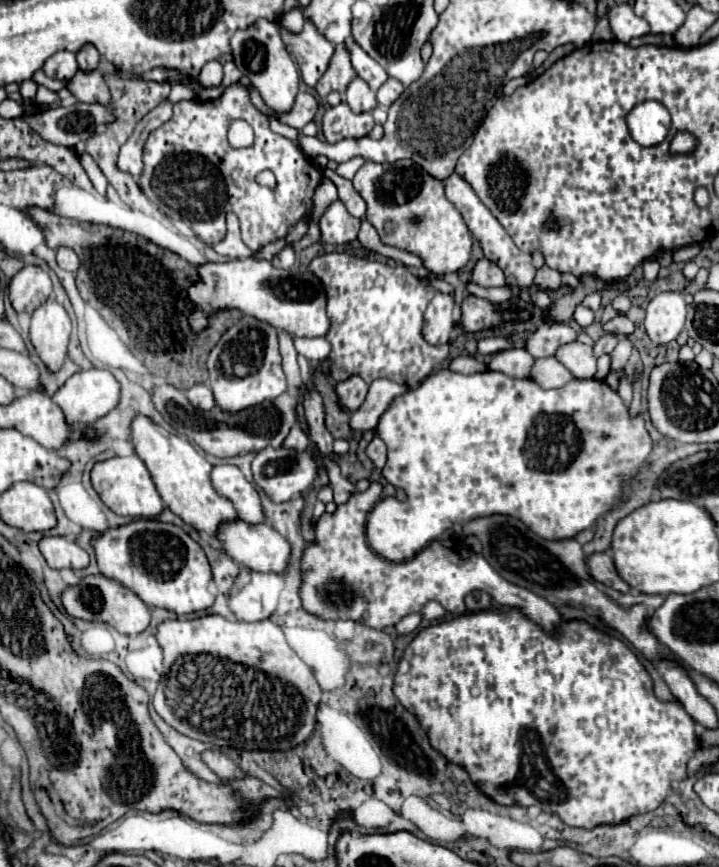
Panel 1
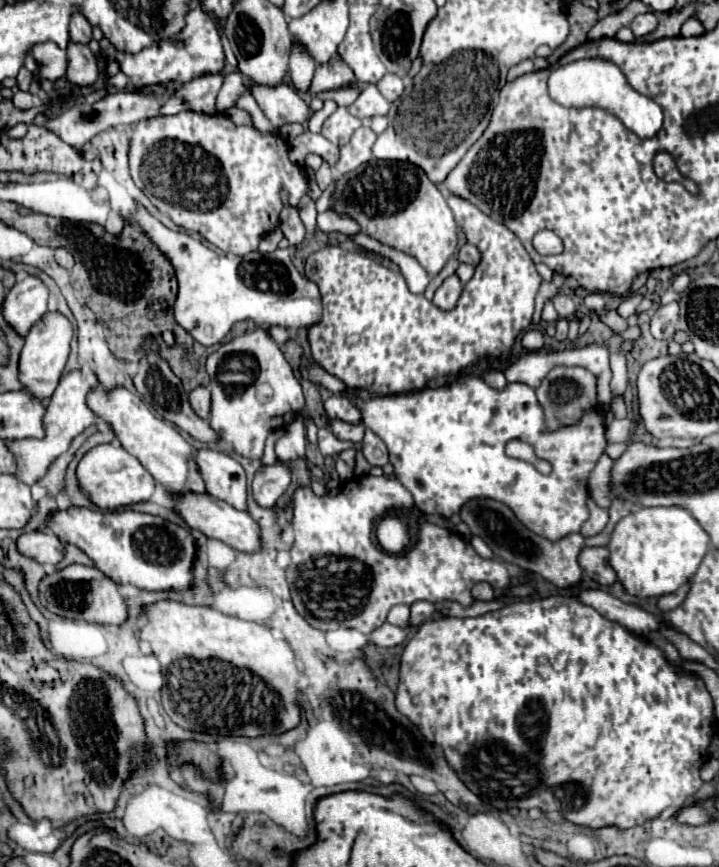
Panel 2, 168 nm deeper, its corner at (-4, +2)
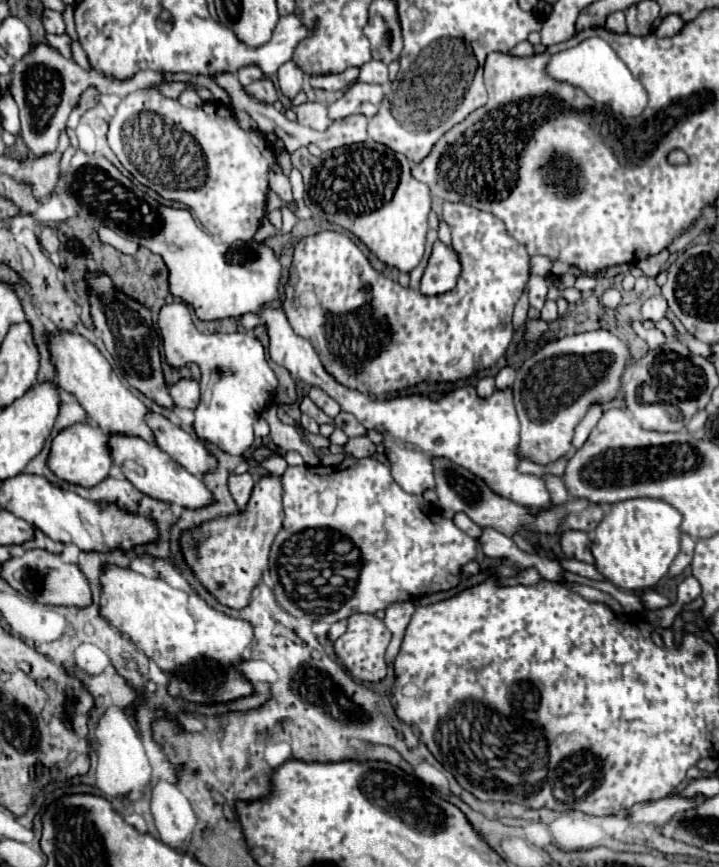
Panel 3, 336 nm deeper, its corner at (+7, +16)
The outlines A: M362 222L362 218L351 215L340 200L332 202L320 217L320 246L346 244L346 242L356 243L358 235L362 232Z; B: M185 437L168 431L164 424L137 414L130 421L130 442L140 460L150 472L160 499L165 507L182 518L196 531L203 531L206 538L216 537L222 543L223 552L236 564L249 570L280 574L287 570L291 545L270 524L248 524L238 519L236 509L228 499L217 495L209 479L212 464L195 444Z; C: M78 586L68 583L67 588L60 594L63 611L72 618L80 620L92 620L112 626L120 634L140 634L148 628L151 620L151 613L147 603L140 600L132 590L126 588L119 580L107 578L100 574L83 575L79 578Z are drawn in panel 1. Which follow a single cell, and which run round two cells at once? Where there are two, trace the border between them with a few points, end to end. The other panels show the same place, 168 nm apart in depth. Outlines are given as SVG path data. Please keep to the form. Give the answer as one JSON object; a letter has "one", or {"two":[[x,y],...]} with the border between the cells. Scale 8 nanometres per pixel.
{"A":"one","B":{"two":[[237,519],[221,522],[217,526],[215,536]]},"C":"one"}

